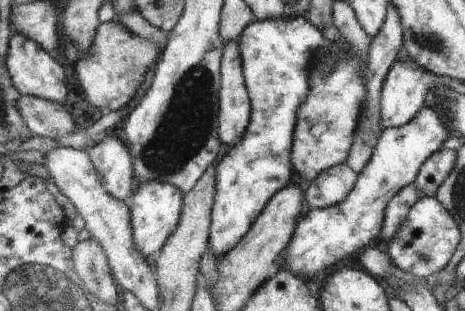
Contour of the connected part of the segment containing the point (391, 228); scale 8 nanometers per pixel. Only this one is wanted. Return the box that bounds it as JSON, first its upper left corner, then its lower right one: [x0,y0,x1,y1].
[381,182,418,246]

